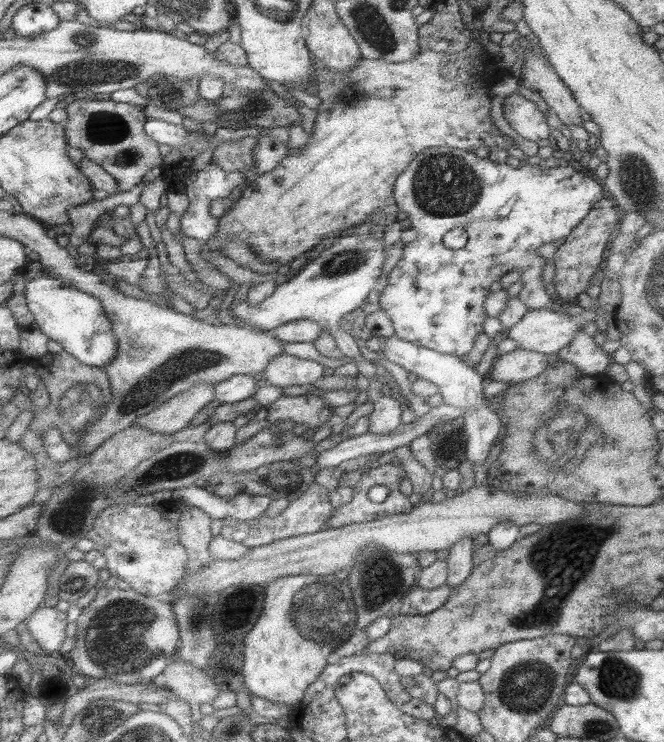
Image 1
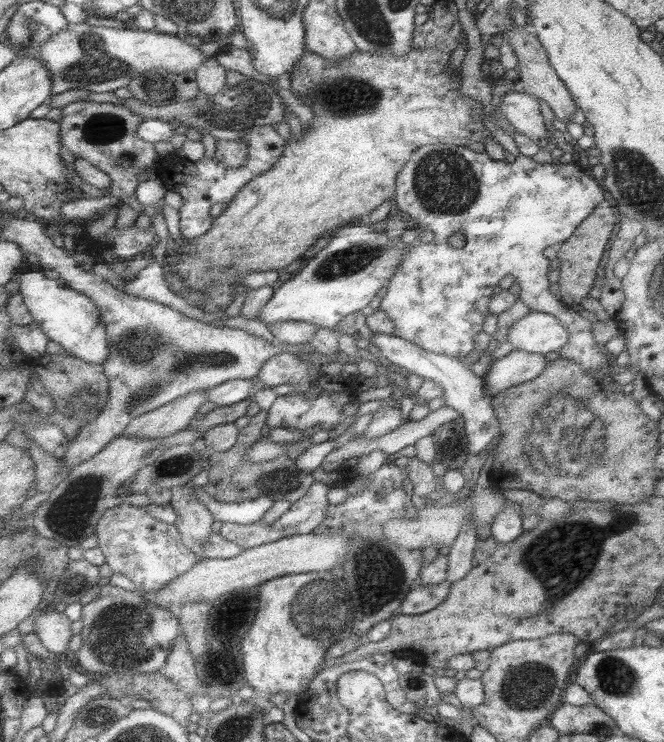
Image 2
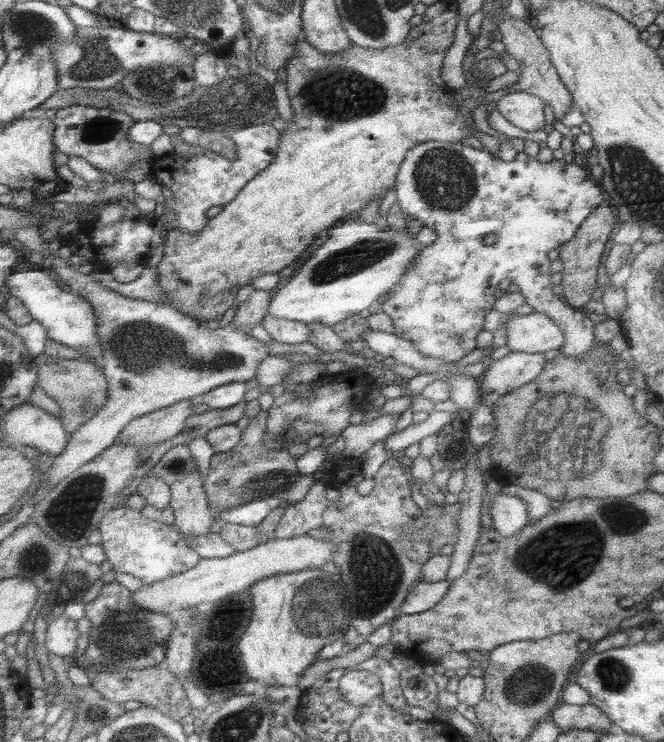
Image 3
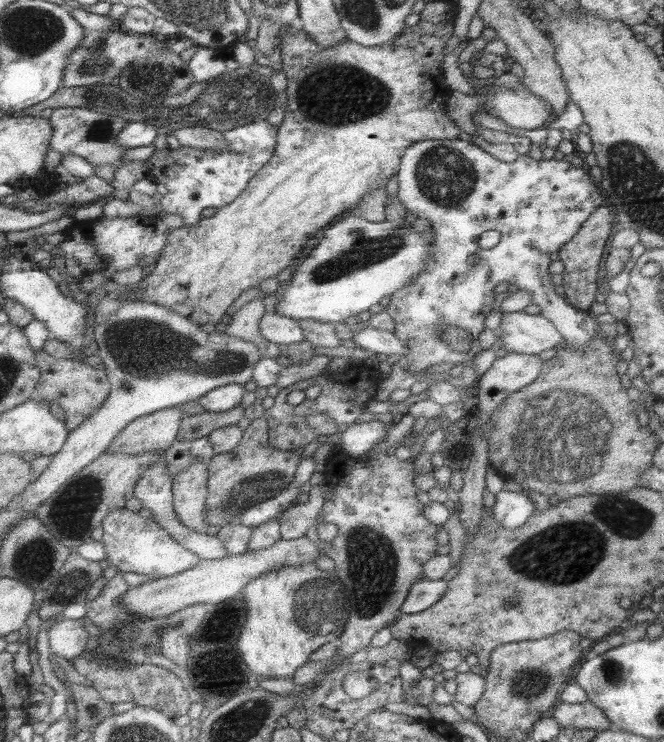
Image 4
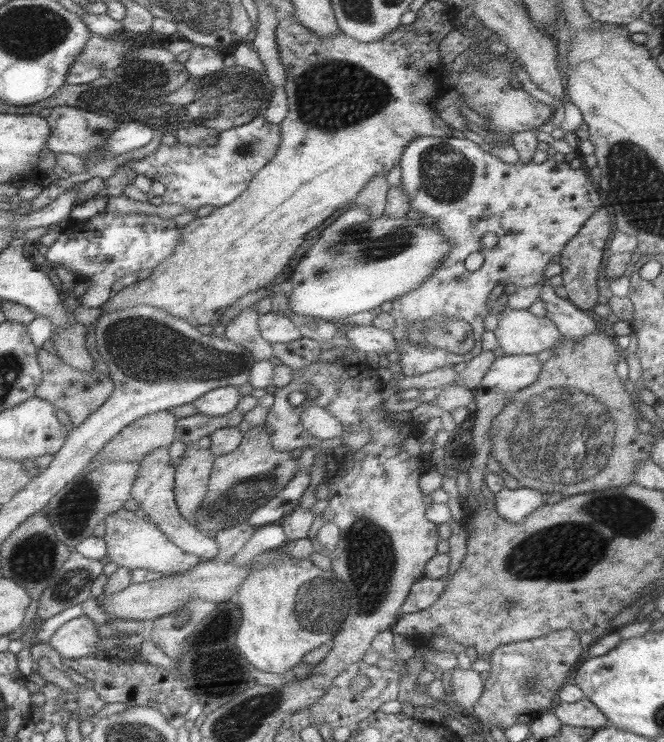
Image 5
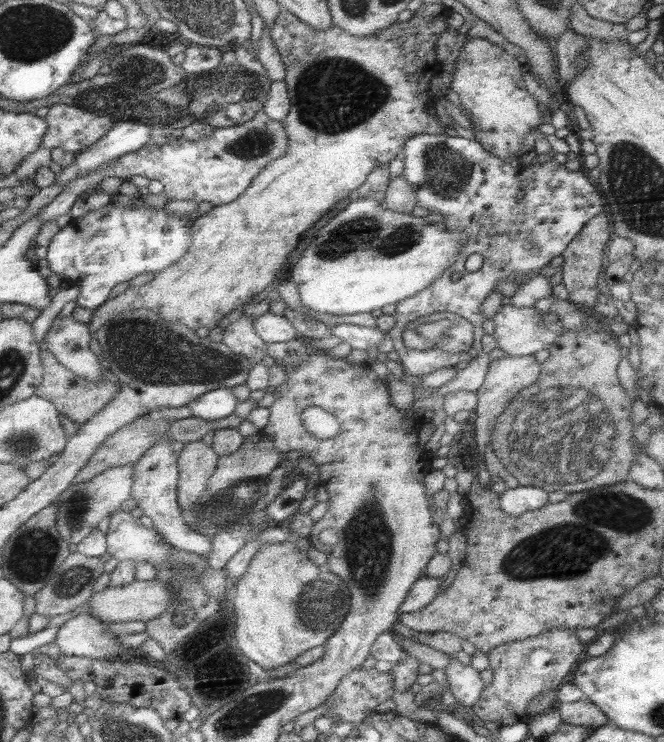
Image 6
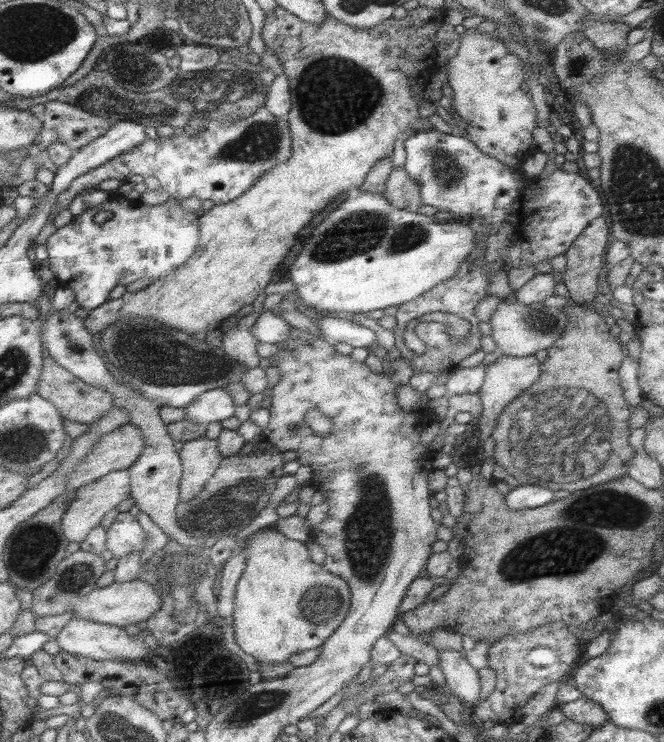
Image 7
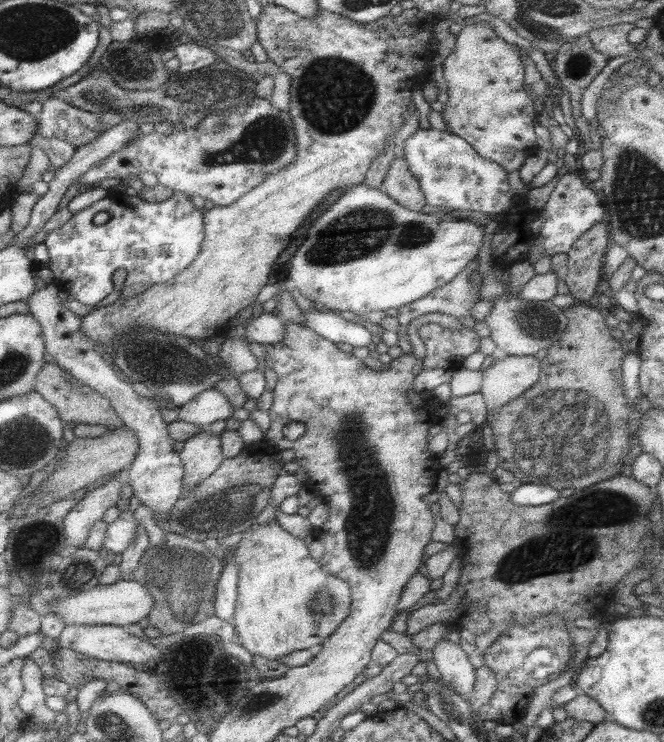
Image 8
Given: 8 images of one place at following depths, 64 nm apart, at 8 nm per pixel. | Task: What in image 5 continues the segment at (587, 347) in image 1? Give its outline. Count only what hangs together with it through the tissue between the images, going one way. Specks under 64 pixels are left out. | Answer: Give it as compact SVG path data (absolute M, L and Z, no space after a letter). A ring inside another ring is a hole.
M420 136L420 138L411 140L401 155L400 163L402 167L401 186L405 191L411 210L417 210L424 214L424 217L433 218L434 228L444 239L447 239L445 242L449 245L449 252L436 267L436 271L426 278L420 287L396 297L393 308L390 310L389 314L395 321L394 329L390 332L396 339L397 352L400 353L398 361L405 375L413 377L446 365L455 365L459 362L468 363L478 356L483 351L484 320L488 314L492 313L488 296L498 284L515 284L517 287L524 286L524 288L530 284L542 284L542 293L540 293L539 299L546 306L546 317L554 322L561 336L580 340L580 338L596 332L596 322L594 322L592 313L582 311L568 299L558 296L554 291L555 287L551 286L544 276L544 268L550 264L551 259L555 255L561 254L566 244L574 239L575 235L578 235L586 220L602 208L598 185L582 168L573 170L570 168L570 163L556 161L552 156L541 164L534 161L508 164L466 137L450 136ZM488 232L496 232L498 235L498 244L490 249L485 248L480 242L484 234ZM474 252L483 255L485 263L478 270L470 272L464 267L464 262ZM435 315L456 317L470 324L474 330L474 348L466 354L450 353L444 360L434 360L434 350L422 350L422 346L412 346L412 343L406 339L406 332L415 323L422 324L423 321Z

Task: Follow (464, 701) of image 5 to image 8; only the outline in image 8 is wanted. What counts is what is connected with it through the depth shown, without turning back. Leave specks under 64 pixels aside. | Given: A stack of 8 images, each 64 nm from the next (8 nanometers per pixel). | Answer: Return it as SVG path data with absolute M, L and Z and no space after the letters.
M440 640L433 649L433 660L442 674L442 682L468 699L474 691L477 673L466 652L450 640Z

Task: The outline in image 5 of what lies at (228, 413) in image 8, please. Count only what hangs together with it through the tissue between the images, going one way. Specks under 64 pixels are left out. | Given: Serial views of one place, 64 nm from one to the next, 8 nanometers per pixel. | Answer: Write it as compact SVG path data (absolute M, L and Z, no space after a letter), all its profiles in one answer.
M225 384L200 396L191 403L197 413L210 416L224 416L236 409L238 402L243 397L238 391L239 387Z

